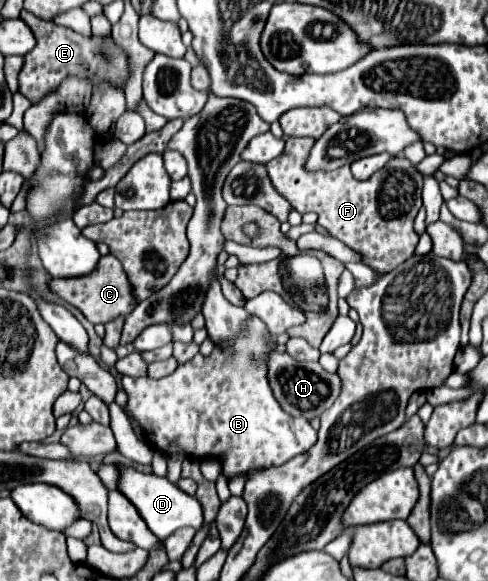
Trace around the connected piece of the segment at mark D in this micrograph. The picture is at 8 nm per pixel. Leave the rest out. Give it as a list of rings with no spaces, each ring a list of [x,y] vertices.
[[[118,466],[122,470],[122,478],[120,478],[120,492],[128,496],[128,500],[138,508],[140,516],[144,518],[144,522],[148,524],[148,528],[160,538],[166,540],[172,532],[176,532],[178,528],[194,528],[198,530],[204,522],[204,514],[202,514],[202,506],[200,502],[182,492],[176,484],[168,482],[166,478],[160,478],[156,474],[142,474],[134,468],[126,468],[126,466]]]

